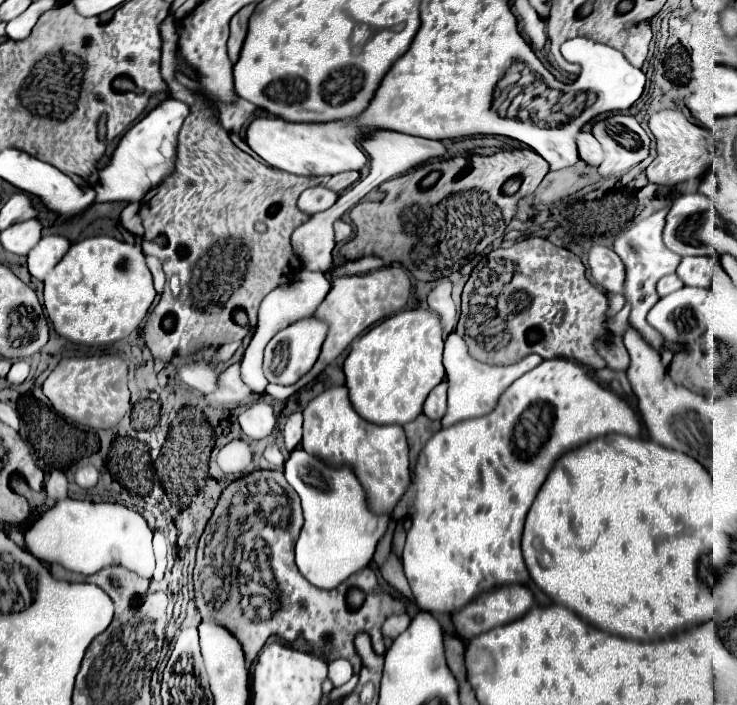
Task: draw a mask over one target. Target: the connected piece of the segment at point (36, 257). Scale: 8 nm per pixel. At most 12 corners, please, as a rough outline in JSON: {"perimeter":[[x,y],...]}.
{"perimeter":[[42,237],[28,253],[30,275],[42,281],[64,257],[70,241]]}

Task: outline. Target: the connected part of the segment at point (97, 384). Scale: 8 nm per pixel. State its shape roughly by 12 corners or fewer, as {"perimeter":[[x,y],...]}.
{"perimeter":[[116,355],[62,359],[44,395],[68,423],[110,429],[132,409]]}

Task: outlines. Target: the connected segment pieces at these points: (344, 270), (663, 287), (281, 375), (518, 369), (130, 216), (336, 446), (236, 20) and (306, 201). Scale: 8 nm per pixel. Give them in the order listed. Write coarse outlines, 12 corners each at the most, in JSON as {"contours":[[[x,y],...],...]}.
{"contours":[[[378,257],[346,261],[332,277],[360,275],[384,267]],[[666,275],[658,281],[658,295],[682,289],[678,275]],[[296,321],[264,351],[264,375],[294,385],[316,363],[328,325]],[[450,333],[444,347],[448,411],[442,427],[490,413],[498,397],[542,363],[472,359]],[[130,203],[122,211],[124,227],[142,235],[138,203]],[[346,387],[304,409],[302,447],[350,465],[370,511],[410,487],[400,425],[364,421]],[[254,5],[236,13],[230,21],[228,57],[238,61]],[[326,187],[306,189],[298,209],[314,215],[332,207],[338,193]]]}

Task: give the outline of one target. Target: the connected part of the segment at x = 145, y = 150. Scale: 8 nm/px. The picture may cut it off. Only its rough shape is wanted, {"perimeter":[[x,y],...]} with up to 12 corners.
{"perimeter":[[190,107],[140,119],[99,172],[96,202],[142,201],[172,171]]}

